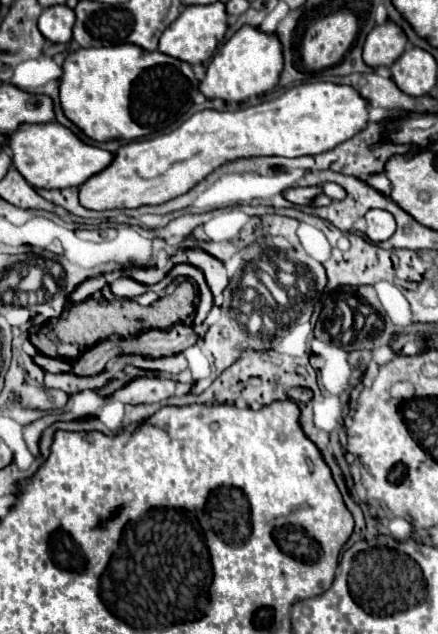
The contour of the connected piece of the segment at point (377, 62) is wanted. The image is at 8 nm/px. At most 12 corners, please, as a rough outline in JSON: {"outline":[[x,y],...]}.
{"outline":[[390,21],[368,33],[362,51],[372,69],[402,55],[406,35]]}

